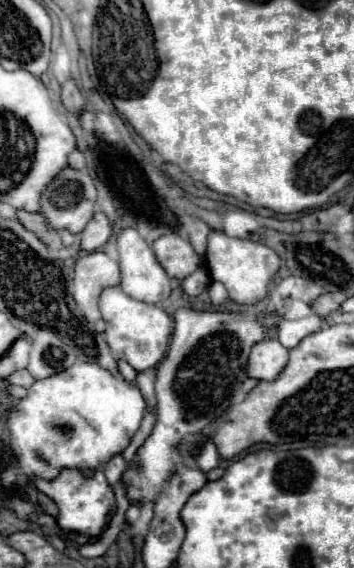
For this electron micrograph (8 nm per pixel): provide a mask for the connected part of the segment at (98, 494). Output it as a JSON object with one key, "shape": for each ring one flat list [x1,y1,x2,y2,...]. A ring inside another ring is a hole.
{"shape":[[101,467,93,469,93,475,85,475,81,469,61,469,55,479,35,479,35,487,57,503,57,521,63,531,77,531,87,537,97,537,107,525,109,511,115,507,113,487,107,483]]}

